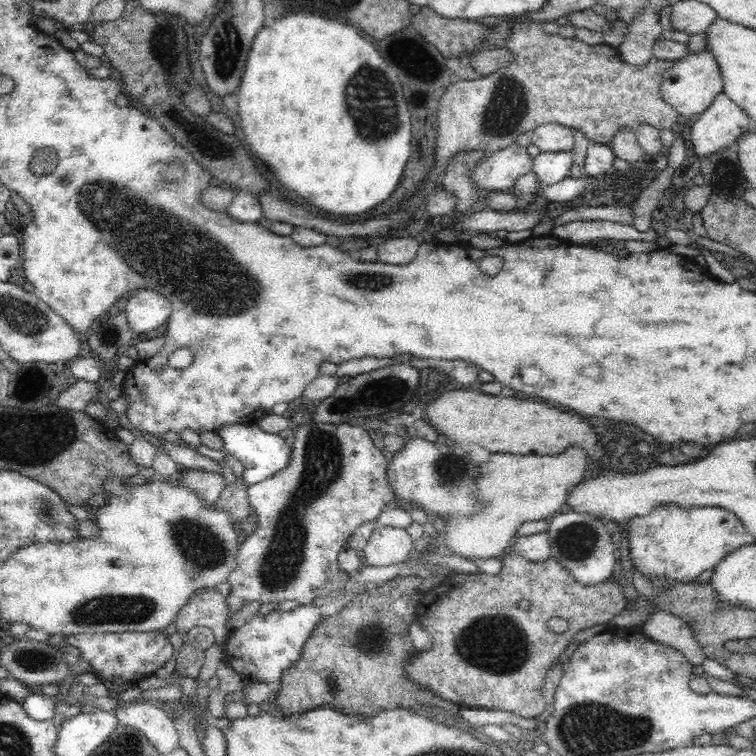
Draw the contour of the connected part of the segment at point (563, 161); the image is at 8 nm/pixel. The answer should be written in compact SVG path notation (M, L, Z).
M570 151L540 153L533 158L531 170L536 175L539 184L551 184L560 182L570 173L572 166Z

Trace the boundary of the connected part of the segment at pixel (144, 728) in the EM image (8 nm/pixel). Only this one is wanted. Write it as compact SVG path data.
M124 703L120 708L116 707L116 716L120 725L142 733L158 750L158 755L169 754L178 748L178 731L174 722L164 710L158 710L158 704Z

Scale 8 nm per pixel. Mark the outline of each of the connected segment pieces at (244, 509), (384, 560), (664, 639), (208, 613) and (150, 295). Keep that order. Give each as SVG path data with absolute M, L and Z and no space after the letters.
M236 481L231 486L227 486L220 494L214 508L228 512L232 525L238 524L241 520L246 519L250 514L250 500L247 496L249 487L243 482Z
M379 527L365 547L363 564L392 566L404 562L413 550L412 540L404 528Z
M668 612L650 614L648 622L643 624L643 633L650 640L660 644L669 644L680 651L693 666L701 665L706 659L702 647L690 632L689 626Z
M215 588L196 590L196 594L179 611L176 618L177 632L188 632L195 626L206 626L214 631L214 642L221 644L224 624L231 617L227 598Z
M139 289L130 296L125 306L125 315L134 336L142 336L171 321L173 307L162 294L153 290Z

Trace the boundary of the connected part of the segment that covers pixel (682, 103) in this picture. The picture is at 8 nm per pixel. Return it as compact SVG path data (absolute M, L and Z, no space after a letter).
M708 49L684 56L675 62L674 67L664 73L661 86L661 97L682 116L702 114L710 106L714 96L723 92L723 79L720 67Z

